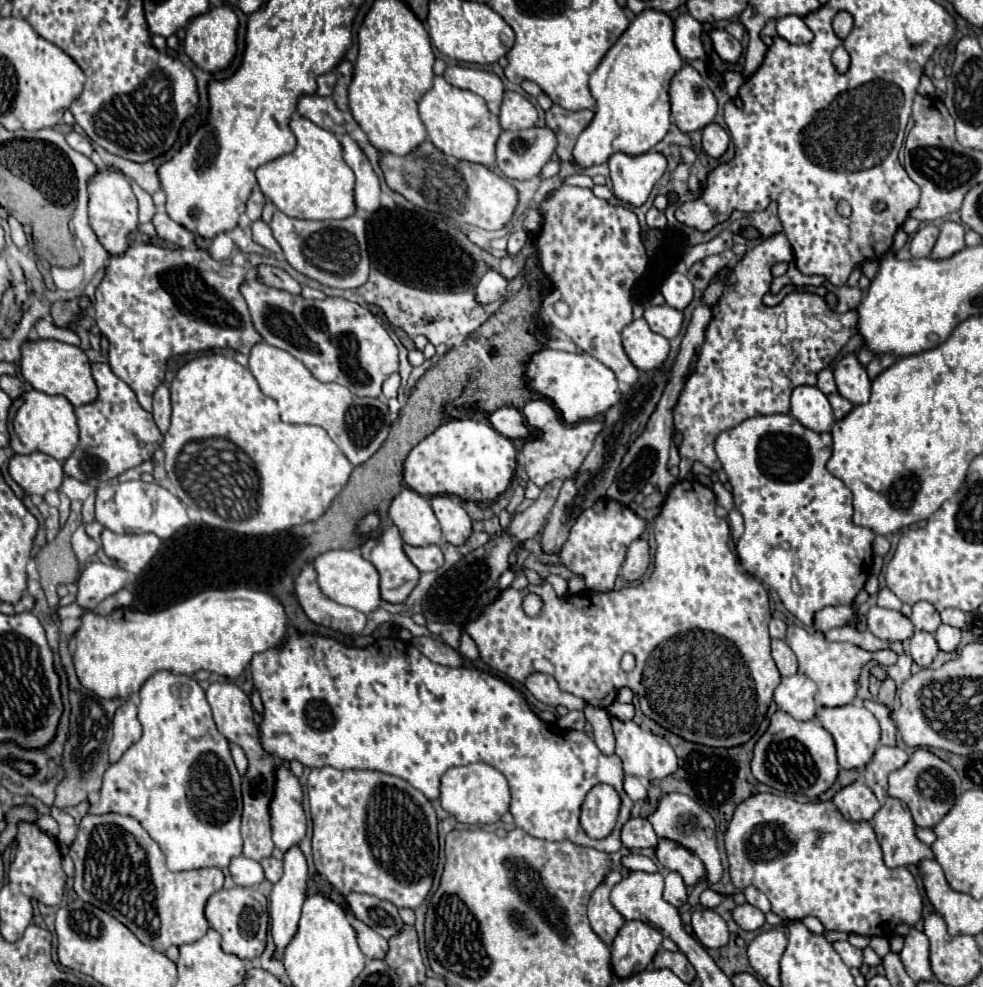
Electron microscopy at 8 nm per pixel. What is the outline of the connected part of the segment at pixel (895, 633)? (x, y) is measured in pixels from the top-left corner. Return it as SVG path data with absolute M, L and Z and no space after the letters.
M871 607L869 613L867 613L867 627L869 631L883 639L883 641L907 641L911 639L913 635L913 623L909 617L905 617L903 613L899 611L893 611L893 609L885 609L885 607Z

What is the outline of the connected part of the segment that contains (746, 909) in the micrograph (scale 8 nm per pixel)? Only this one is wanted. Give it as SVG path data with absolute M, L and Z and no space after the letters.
M749 903L737 905L737 907L733 909L733 919L735 919L735 923L737 923L741 929L745 929L745 931L757 931L757 929L761 929L763 923L765 923L765 915L763 915L757 907L753 907L753 905L749 905Z

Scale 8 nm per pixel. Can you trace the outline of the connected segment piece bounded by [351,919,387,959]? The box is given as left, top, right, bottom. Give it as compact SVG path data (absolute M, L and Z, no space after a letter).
M353 919L351 927L357 933L359 949L365 953L367 959L381 959L387 953L387 939L383 939L379 933L375 933L371 927L367 927L363 921Z

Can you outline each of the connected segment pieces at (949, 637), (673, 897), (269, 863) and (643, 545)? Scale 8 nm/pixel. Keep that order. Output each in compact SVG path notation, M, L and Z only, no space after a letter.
M941 625L935 633L935 641L939 643L941 651L955 651L961 641L961 629L951 625Z
M669 871L665 875L665 893L663 893L663 899L667 903L671 903L673 907L677 907L677 909L687 901L687 887L685 887L685 883L683 883L679 873Z
M265 857L265 859L261 861L261 867L263 867L263 871L265 871L265 877L267 877L271 883L277 883L277 881L281 879L281 875L283 875L283 863L277 861L275 857Z
M637 539L635 543L631 543L625 563L621 567L621 575L627 581L637 581L643 577L643 573L649 567L649 545L645 539Z

